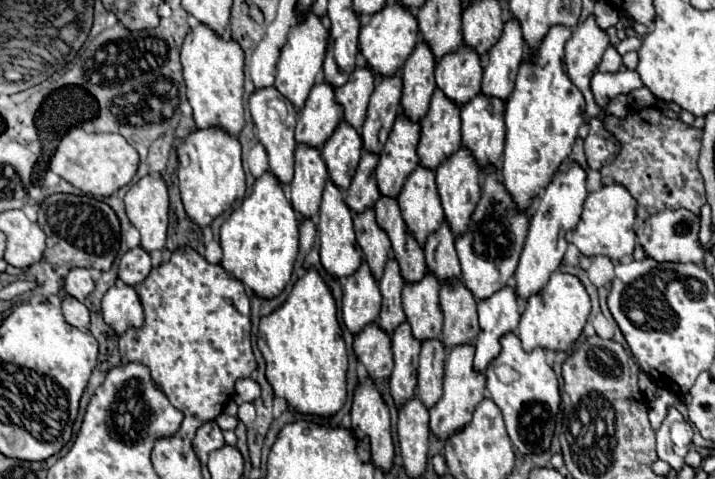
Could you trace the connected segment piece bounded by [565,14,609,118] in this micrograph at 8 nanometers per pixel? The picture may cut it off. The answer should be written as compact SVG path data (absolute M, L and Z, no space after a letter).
M593 14L575 26L573 36L565 44L567 72L569 72L571 82L583 92L583 96L587 100L585 114L589 118L595 118L601 114L601 108L593 100L589 80L591 80L593 72L597 70L607 46L609 46L609 36L605 30L601 30L597 26Z

